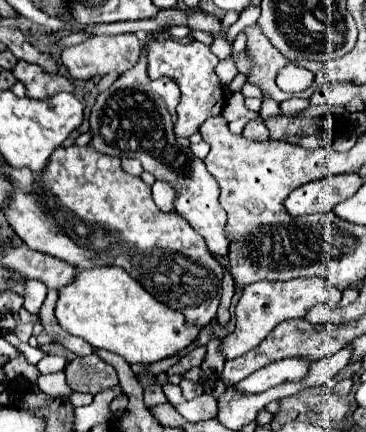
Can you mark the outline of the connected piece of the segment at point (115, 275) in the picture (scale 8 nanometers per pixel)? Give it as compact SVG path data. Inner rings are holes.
M118 266L78 270L72 284L58 290L56 320L72 336L84 338L94 348L120 354L128 364L152 364L166 356L174 356L200 332L196 326L186 326L180 312L160 304Z

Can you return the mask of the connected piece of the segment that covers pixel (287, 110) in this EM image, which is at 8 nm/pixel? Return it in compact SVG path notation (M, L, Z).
M291 98L279 105L280 113L282 116L294 116L296 113L307 109L309 107L309 103L309 99Z

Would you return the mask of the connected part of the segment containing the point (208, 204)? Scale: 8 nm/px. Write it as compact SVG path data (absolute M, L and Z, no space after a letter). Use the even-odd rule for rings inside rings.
M146 50L142 52L140 62L130 72L124 72L106 92L98 94L96 104L90 112L90 146L96 148L96 152L104 152L108 156L138 158L142 162L142 168L150 172L156 180L164 178L176 192L174 210L180 212L180 216L184 216L188 224L206 240L206 246L212 254L226 258L226 212L218 204L220 188L206 170L204 162L200 158L194 158L190 148L180 148L176 144L172 116L164 100L158 94L154 94L150 86L144 54Z

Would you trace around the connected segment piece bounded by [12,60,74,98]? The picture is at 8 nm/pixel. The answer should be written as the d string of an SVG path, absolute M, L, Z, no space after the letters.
M20 60L12 72L20 82L26 84L26 94L30 98L46 98L46 96L54 96L58 92L72 92L74 90L72 82L68 78L44 72L44 68L40 68L38 64L30 64L30 62Z

